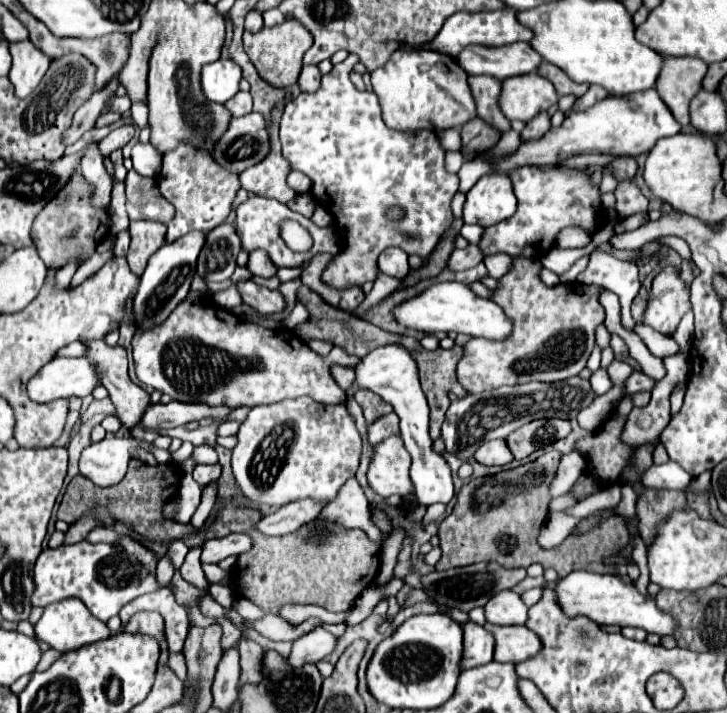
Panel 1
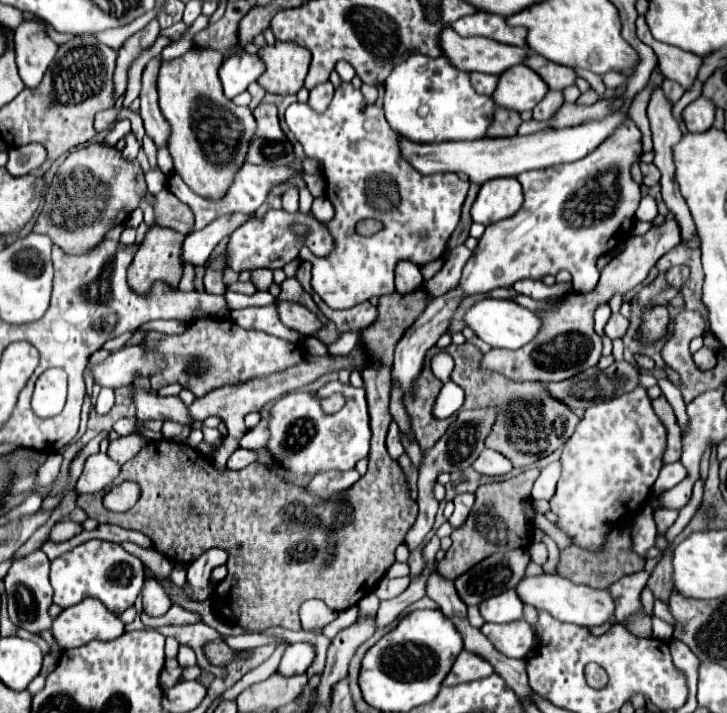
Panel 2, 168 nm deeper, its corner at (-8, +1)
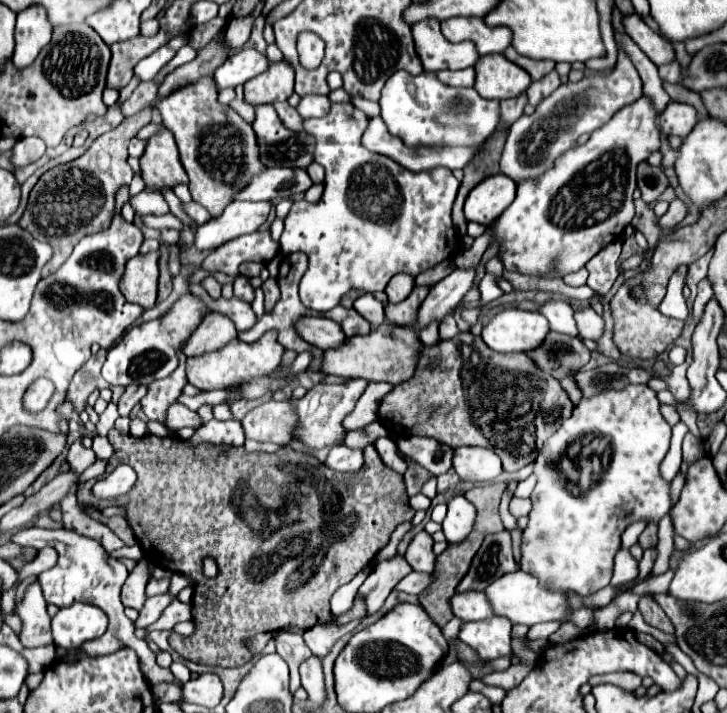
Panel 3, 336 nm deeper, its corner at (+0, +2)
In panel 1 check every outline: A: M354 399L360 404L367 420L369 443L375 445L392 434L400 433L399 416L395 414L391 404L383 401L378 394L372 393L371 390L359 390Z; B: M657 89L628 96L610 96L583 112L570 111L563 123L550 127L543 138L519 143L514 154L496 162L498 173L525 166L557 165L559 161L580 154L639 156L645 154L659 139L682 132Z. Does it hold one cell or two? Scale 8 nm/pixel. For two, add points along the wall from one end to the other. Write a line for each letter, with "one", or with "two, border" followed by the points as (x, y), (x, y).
A: two, border (393, 411), (388, 411), (367, 424)
B: one

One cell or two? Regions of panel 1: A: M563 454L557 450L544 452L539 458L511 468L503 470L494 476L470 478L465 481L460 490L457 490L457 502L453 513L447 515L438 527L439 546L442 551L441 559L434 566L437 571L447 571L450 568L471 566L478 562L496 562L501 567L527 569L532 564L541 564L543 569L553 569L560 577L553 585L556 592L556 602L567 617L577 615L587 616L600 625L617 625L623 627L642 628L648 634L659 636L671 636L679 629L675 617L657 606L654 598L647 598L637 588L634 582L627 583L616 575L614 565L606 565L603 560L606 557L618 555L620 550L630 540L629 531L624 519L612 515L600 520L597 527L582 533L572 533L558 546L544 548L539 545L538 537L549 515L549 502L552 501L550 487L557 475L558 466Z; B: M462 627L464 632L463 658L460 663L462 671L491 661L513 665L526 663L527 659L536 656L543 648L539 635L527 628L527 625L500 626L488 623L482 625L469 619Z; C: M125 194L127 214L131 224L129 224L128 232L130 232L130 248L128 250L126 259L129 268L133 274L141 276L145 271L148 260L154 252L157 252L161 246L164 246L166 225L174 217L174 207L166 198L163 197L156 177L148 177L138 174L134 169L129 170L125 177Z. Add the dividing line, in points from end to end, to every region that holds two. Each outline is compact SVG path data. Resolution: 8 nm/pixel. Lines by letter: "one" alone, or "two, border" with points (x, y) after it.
A: two, border (615, 574), (573, 570), (560, 578)
B: two, border (483, 625), (494, 637), (494, 660)
C: two, border (131, 221), (147, 219), (160, 221), (165, 225)

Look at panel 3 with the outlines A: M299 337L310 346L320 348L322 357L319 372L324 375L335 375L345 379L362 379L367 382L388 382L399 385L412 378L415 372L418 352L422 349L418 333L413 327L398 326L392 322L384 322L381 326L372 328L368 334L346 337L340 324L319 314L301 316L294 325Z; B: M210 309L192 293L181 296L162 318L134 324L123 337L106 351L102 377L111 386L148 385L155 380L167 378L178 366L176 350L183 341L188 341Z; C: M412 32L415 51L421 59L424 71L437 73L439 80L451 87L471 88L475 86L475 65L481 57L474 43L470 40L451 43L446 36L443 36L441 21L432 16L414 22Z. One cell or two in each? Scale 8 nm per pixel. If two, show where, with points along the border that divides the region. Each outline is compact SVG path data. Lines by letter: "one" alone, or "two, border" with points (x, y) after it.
A: two, border (346, 339), (336, 346), (322, 351)
B: one
C: two, border (474, 67), (454, 70), (435, 72)

